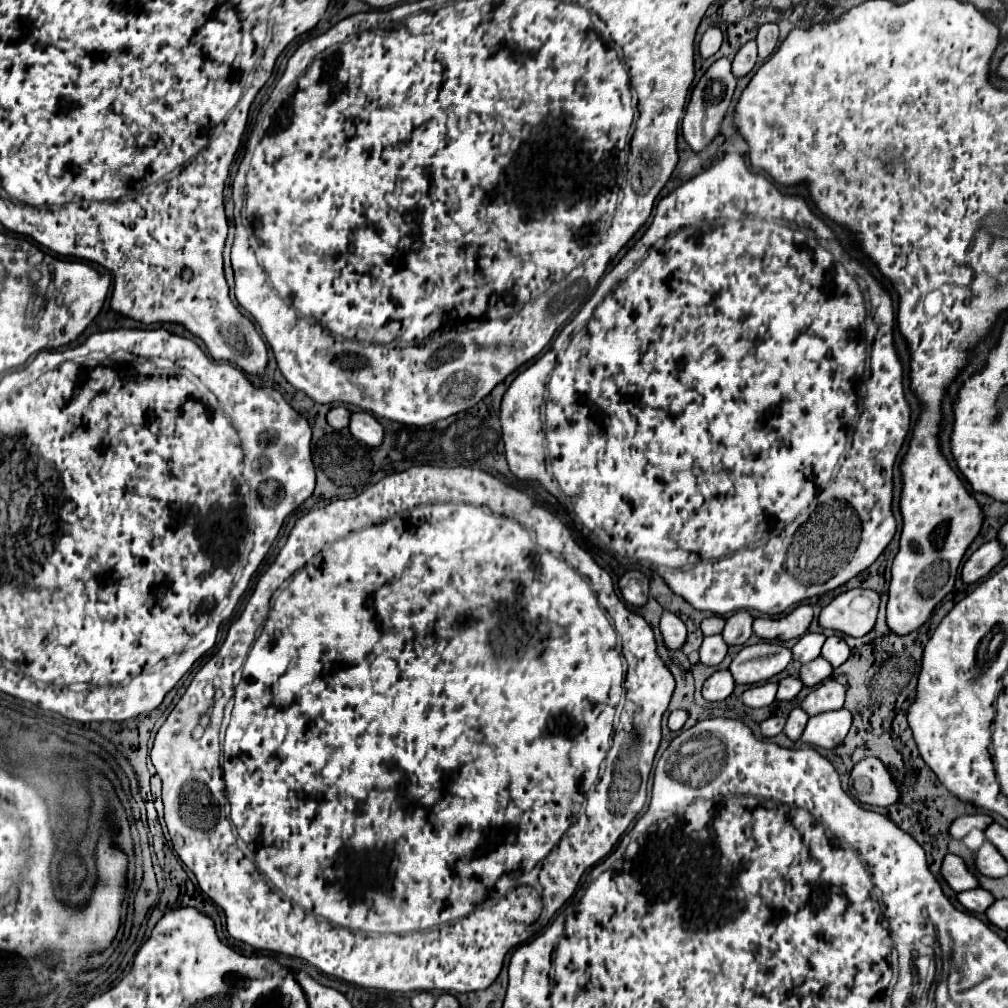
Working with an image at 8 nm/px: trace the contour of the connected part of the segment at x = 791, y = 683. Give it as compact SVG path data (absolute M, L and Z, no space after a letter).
M786 677L786 679L782 679L778 683L778 695L776 695L776 699L778 701L790 701L790 699L794 699L798 695L800 689L802 689L802 683L798 679Z

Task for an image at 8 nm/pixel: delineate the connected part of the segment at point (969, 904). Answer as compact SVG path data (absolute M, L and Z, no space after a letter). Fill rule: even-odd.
M976 887L976 889L968 889L956 895L958 901L972 913L984 913L986 907L990 907L990 903L994 903L994 897L988 895L988 891Z

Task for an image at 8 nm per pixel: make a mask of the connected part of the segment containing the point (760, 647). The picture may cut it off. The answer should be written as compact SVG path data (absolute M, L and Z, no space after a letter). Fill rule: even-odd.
M760 641L744 647L730 663L730 673L738 685L754 685L770 681L774 675L784 671L790 663L792 653L782 643Z

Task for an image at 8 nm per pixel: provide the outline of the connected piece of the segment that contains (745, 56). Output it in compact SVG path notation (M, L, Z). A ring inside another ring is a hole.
M754 41L746 43L744 47L740 47L740 51L736 53L734 61L732 61L732 71L734 75L740 79L744 75L748 75L752 71L752 67L756 65L756 59L758 59L758 47Z

